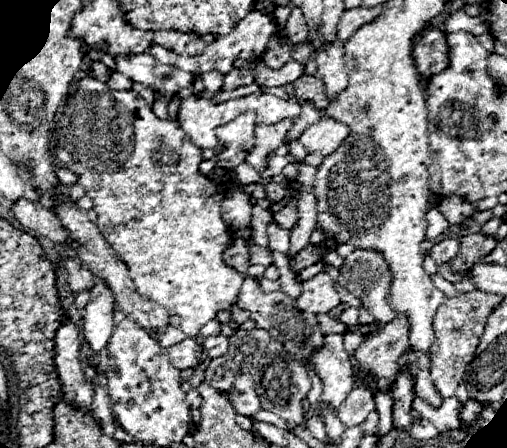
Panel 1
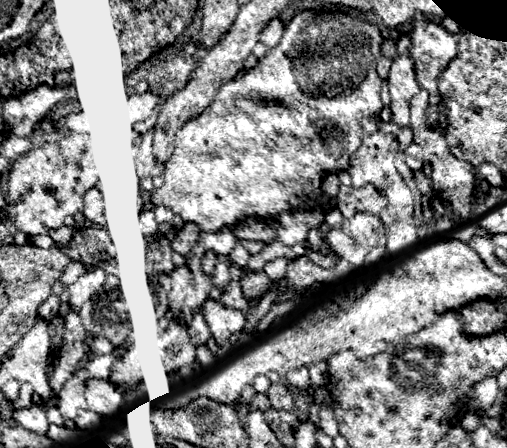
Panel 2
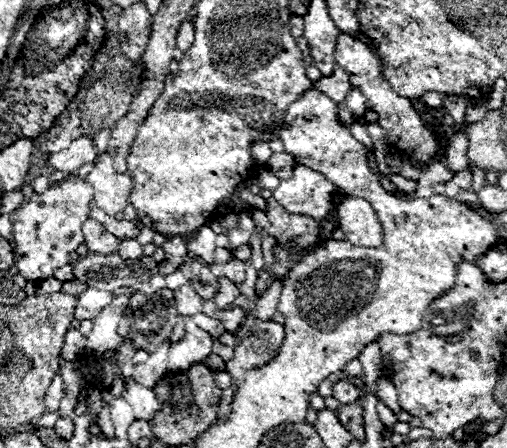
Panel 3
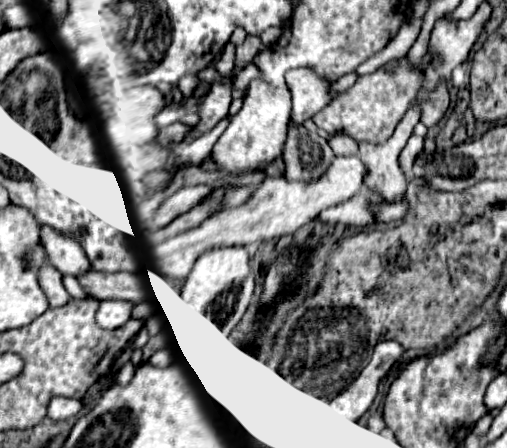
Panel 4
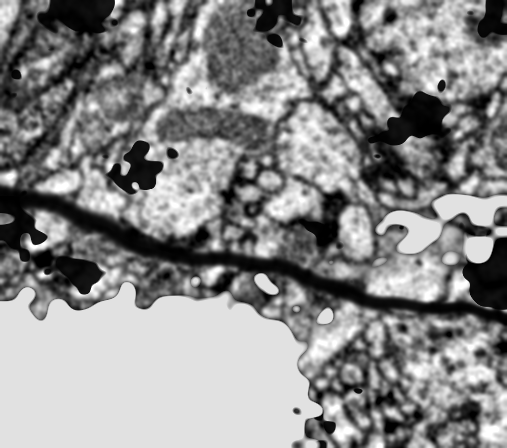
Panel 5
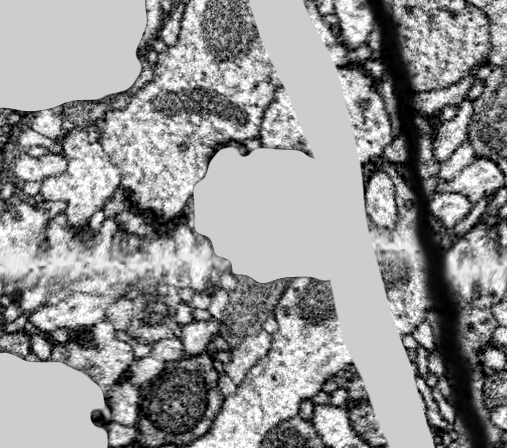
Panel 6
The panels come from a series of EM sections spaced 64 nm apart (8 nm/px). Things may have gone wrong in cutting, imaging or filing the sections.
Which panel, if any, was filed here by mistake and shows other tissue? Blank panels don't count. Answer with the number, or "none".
4

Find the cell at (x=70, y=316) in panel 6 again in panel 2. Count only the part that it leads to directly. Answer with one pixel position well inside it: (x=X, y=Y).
(x=75, y=271)

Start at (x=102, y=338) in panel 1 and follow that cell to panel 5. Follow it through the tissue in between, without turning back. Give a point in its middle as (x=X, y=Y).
(x=66, y=182)

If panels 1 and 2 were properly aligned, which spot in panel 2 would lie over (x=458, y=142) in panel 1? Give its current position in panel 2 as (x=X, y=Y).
(x=387, y=380)

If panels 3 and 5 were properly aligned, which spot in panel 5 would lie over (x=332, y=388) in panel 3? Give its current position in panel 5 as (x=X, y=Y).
(x=336, y=373)

